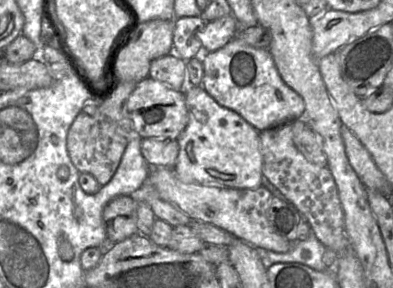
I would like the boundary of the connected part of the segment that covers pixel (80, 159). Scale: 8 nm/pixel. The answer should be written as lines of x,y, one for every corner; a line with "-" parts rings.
99,108
93,116
83,111
77,115
68,131
67,151
76,169
93,175
102,187
114,176
128,141
128,133
107,118

